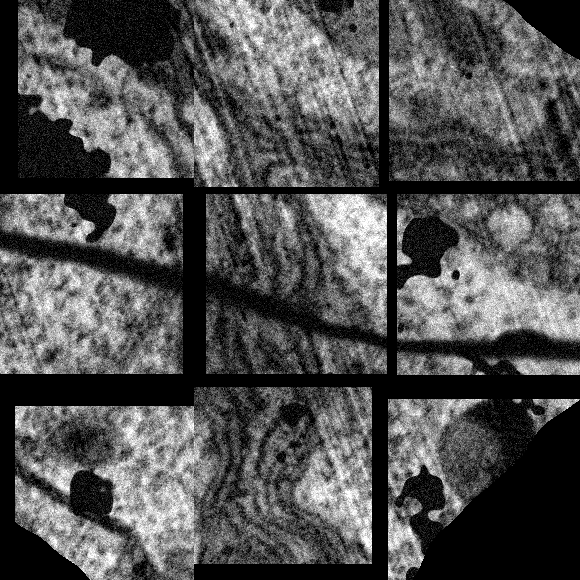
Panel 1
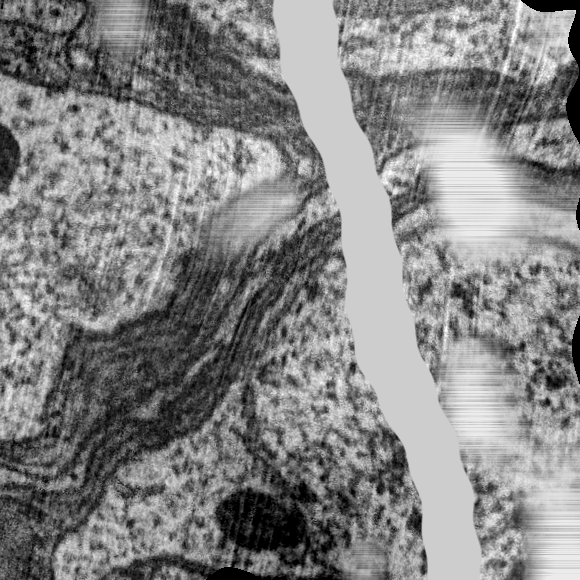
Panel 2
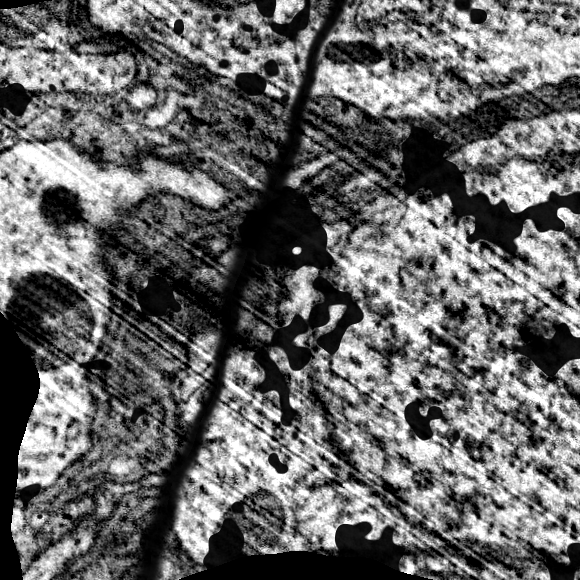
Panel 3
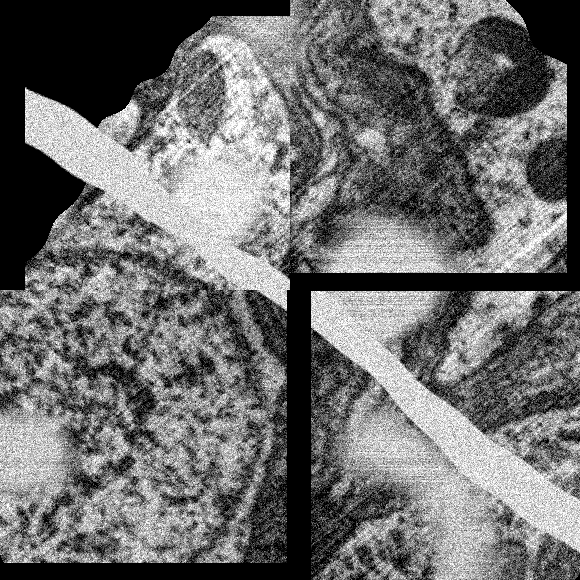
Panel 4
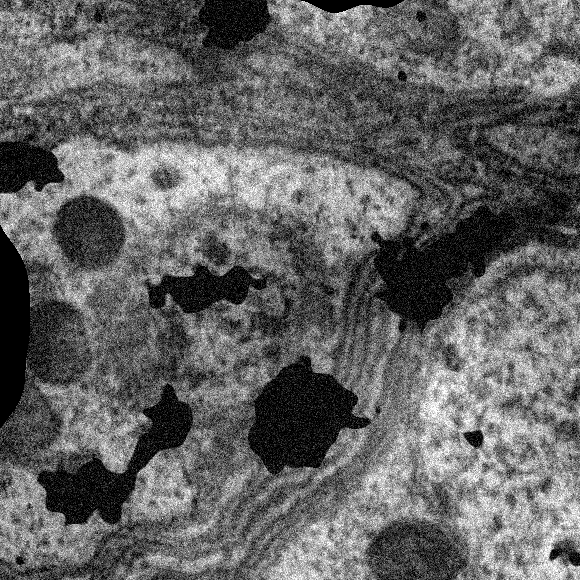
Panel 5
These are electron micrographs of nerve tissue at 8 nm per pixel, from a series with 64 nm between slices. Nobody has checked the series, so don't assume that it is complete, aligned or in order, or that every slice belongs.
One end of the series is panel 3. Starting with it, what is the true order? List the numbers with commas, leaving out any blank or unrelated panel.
3, 4, 1, 2, 5

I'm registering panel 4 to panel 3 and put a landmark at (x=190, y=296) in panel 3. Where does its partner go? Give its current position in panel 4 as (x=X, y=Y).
(x=408, y=188)

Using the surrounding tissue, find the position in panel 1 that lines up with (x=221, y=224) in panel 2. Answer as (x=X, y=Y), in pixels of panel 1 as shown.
(x=309, y=267)

